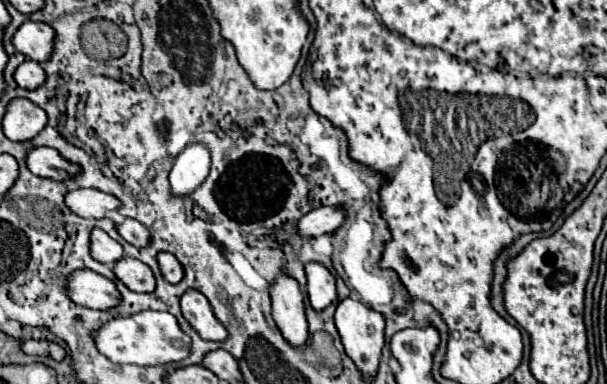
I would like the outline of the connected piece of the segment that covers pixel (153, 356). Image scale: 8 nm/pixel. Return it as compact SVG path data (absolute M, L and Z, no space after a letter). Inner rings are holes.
M144 310L132 316L118 316L94 330L92 338L98 352L116 364L154 366L180 362L182 358L186 358L186 354L190 354L190 338L180 330L176 318L170 312Z

